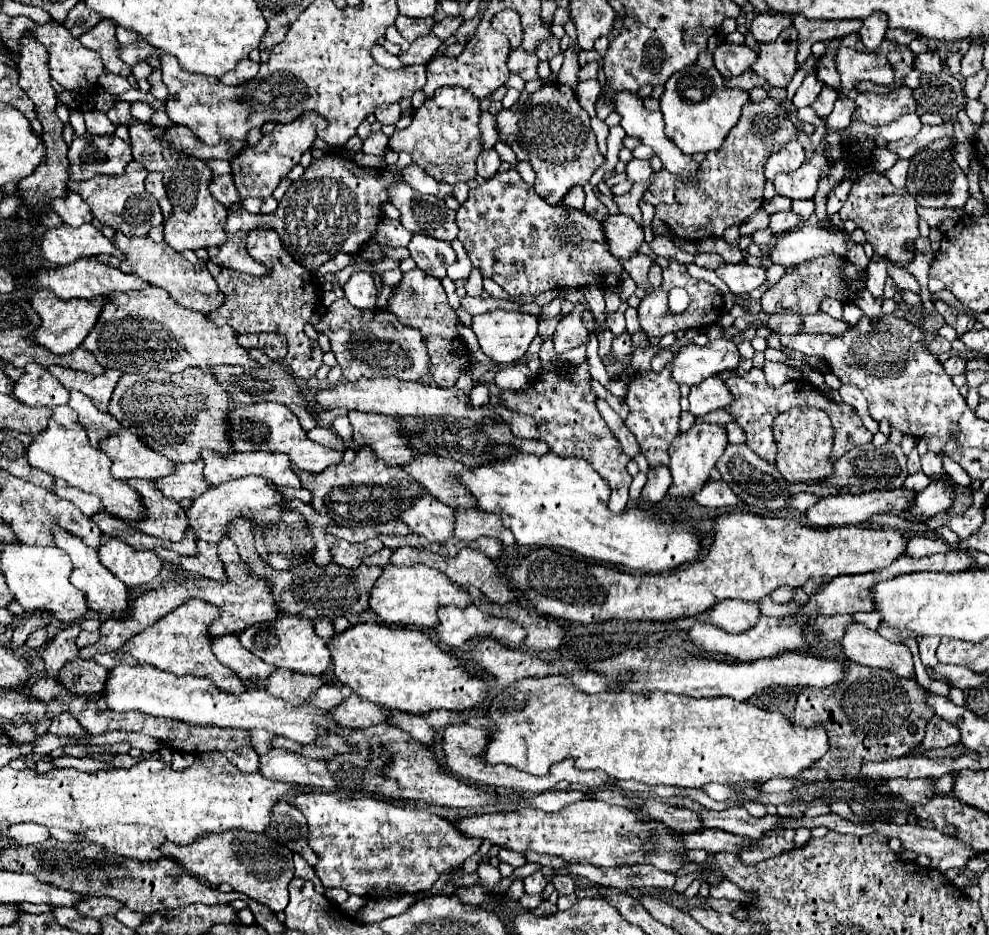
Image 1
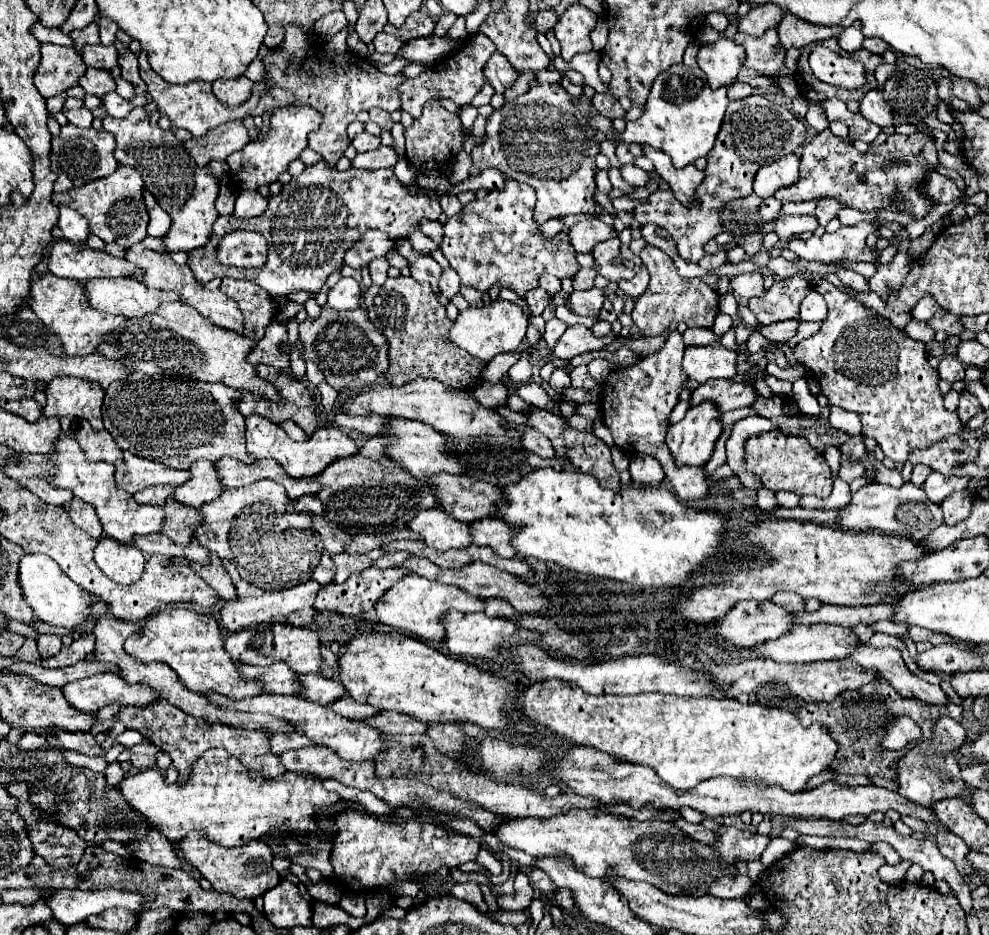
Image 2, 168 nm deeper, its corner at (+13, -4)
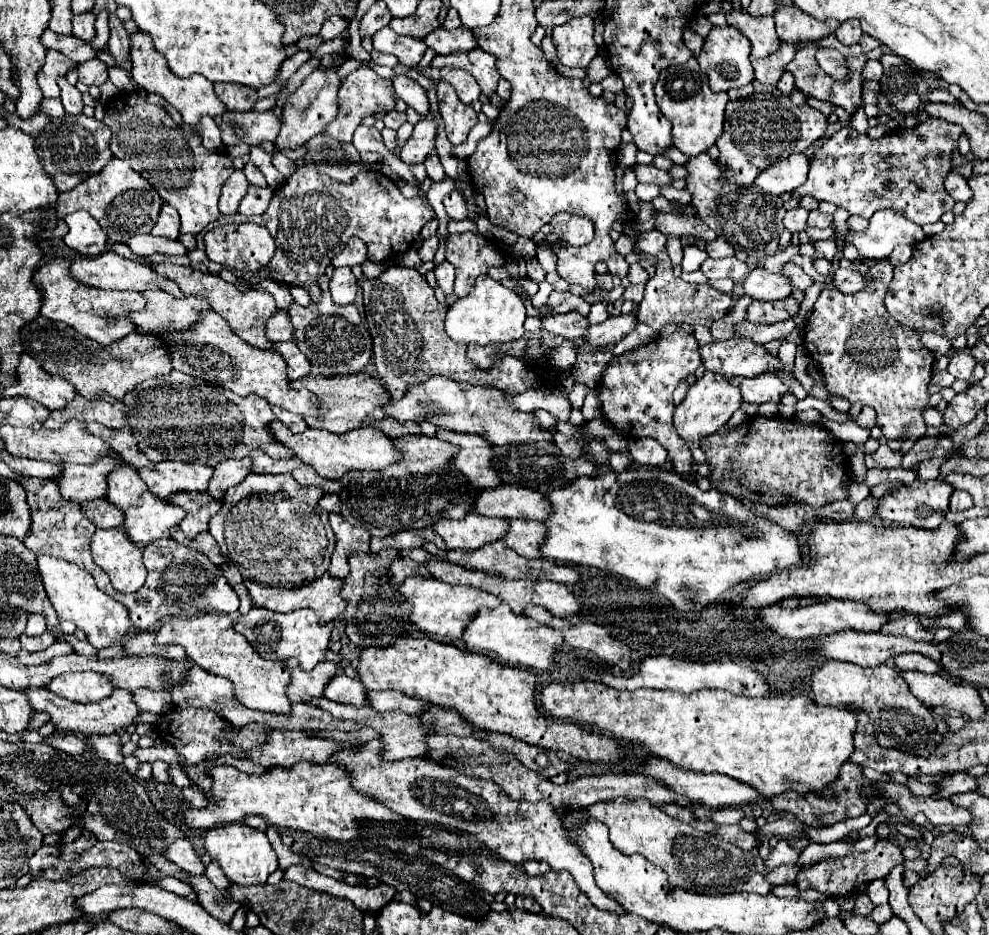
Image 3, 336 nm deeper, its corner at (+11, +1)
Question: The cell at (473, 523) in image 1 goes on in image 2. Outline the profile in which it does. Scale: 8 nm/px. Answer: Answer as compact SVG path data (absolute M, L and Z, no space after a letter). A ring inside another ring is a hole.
M500 516L472 522L470 534L472 534L476 546L490 546L502 558L514 558L516 556L512 540L510 540L512 528Z

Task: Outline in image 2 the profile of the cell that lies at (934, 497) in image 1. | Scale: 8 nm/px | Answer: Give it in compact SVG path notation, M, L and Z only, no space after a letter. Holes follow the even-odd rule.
M932 472L928 476L928 480L924 482L924 490L926 494L930 496L930 500L934 504L940 504L946 496L950 496L950 492L958 492L958 490L964 490L968 486L968 476L952 476L952 478L946 478L942 476L940 472Z

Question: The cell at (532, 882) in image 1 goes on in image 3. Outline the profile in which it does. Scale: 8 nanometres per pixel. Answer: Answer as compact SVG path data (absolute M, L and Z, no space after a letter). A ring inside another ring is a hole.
M517 895L514 905L517 909L522 909L522 911L532 911L535 914L542 912L541 905L536 903L536 900L532 899L531 896Z

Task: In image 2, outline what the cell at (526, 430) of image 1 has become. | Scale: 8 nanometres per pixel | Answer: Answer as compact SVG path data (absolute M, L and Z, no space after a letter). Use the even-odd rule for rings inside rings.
M524 428L522 436L522 444L528 450L534 452L542 458L555 457L556 452L551 444L551 441L537 430L532 428Z

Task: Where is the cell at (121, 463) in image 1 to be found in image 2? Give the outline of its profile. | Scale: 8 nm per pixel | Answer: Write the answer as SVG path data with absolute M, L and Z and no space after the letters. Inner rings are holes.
M124 452L124 464L116 472L118 488L130 494L140 492L142 488L154 488L160 484L178 486L178 484L186 484L186 480L190 480L190 472L174 470L160 462L138 458L130 452Z

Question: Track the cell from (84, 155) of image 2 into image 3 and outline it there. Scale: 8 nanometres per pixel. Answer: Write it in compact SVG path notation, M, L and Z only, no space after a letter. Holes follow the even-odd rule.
M64 115L62 119L52 119L38 135L36 149L46 173L52 175L60 193L70 191L88 177L96 175L114 157L110 151L110 129L102 121L86 115Z

